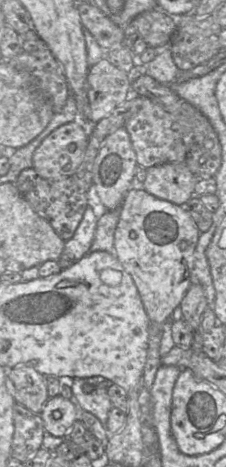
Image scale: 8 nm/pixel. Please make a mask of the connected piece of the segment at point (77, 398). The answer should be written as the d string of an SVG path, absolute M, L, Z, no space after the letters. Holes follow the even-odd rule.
M94 376L87 378L74 378L71 386L73 400L81 411L86 411L96 416L105 427L108 420L109 411L113 405L107 394L104 377ZM84 384L93 386L90 393L85 393L82 389Z

